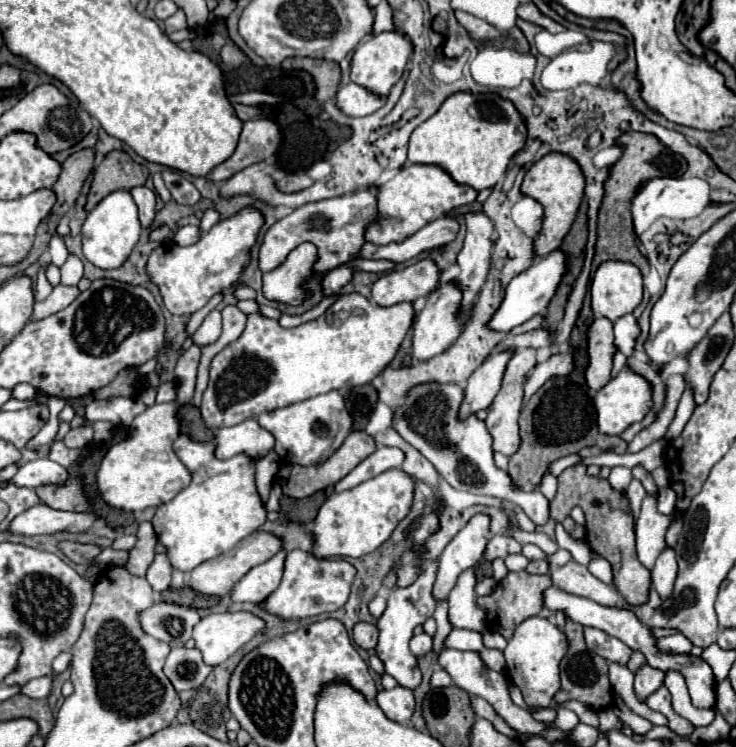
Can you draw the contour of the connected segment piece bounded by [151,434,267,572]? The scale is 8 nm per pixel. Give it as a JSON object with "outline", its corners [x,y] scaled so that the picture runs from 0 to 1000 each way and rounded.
{"outline":[[[243,581],[235,602],[260,632],[260,648],[232,672],[213,677],[205,701],[216,728],[227,734],[232,758],[246,766],[260,766],[273,752],[314,736],[325,723],[344,715],[360,699],[363,683],[349,661],[346,618],[338,610],[298,616],[289,608],[292,594],[262,592],[254,581]]]}

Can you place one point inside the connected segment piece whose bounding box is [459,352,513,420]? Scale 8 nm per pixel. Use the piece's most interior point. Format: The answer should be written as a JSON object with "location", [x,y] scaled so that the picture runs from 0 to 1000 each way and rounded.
{"location":[658,511]}

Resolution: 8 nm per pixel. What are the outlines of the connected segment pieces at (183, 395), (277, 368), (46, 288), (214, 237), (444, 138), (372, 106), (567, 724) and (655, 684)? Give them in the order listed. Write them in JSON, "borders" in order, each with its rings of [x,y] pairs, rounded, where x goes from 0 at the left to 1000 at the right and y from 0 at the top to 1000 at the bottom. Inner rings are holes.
{"borders":[[[[262,461],[257,469],[251,469],[251,471],[243,477],[243,485],[240,485],[240,493],[238,493],[238,503],[243,503],[240,535],[243,535],[249,544],[260,538],[262,525],[265,525],[265,503],[268,503],[270,477],[273,477],[273,466]]],[[[463,394],[431,428],[414,431],[404,439],[382,439],[376,428],[338,420],[330,447],[308,461],[284,487],[284,517],[276,525],[273,560],[281,573],[319,570],[336,560],[357,552],[387,546],[393,541],[450,525],[471,522],[480,517],[501,514],[520,493],[537,479],[550,447],[558,439],[561,410],[556,404],[518,412],[490,394]]],[[[56,359],[53,372],[50,372],[50,383],[48,383],[48,402],[61,402],[69,394],[69,388],[72,388],[72,383],[64,378],[61,361]]],[[[333,278],[317,292],[292,300],[260,329],[246,332],[235,327],[232,332],[232,327],[219,327],[211,332],[200,348],[200,367],[216,386],[224,412],[232,420],[262,420],[273,415],[287,402],[287,396],[319,383],[330,359],[338,353],[338,335],[346,327],[355,300],[357,289],[352,281]]],[[[621,123],[583,161],[561,174],[553,214],[561,220],[591,220],[621,246],[654,257],[670,252],[686,236],[694,209],[713,195],[713,185],[713,163],[692,134],[683,134],[678,126]]],[[[471,112],[461,118],[461,123],[455,126],[455,142],[469,155],[477,155],[477,158],[501,155],[510,147],[515,147],[520,139],[523,139],[520,131],[504,129],[504,123],[499,123],[496,118],[488,118],[485,112]]],[[[762,948],[757,950],[757,964],[751,967],[754,975],[765,975],[765,977],[779,977],[781,972],[787,969],[787,961],[781,953],[770,950],[770,948]]],[[[882,889],[868,894],[863,900],[863,918],[860,918],[865,934],[868,937],[879,937],[893,921],[901,918],[901,908],[904,908],[904,900],[882,894]]]]}

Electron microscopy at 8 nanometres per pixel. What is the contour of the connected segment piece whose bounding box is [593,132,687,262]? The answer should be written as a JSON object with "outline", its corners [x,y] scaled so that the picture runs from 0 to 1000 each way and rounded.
{"outline":[[[849,177],[838,185],[838,195],[846,198],[846,209],[827,225],[827,238],[822,241],[822,262],[814,278],[814,295],[811,295],[811,327],[808,327],[808,343],[806,351],[819,348],[844,348],[844,351],[879,351],[876,340],[868,335],[865,316],[860,311],[857,300],[857,268],[865,260],[865,254],[887,241],[887,238],[923,238],[933,228],[933,217],[928,209],[917,209],[914,203],[906,203],[890,182],[879,182],[871,177]]]}

